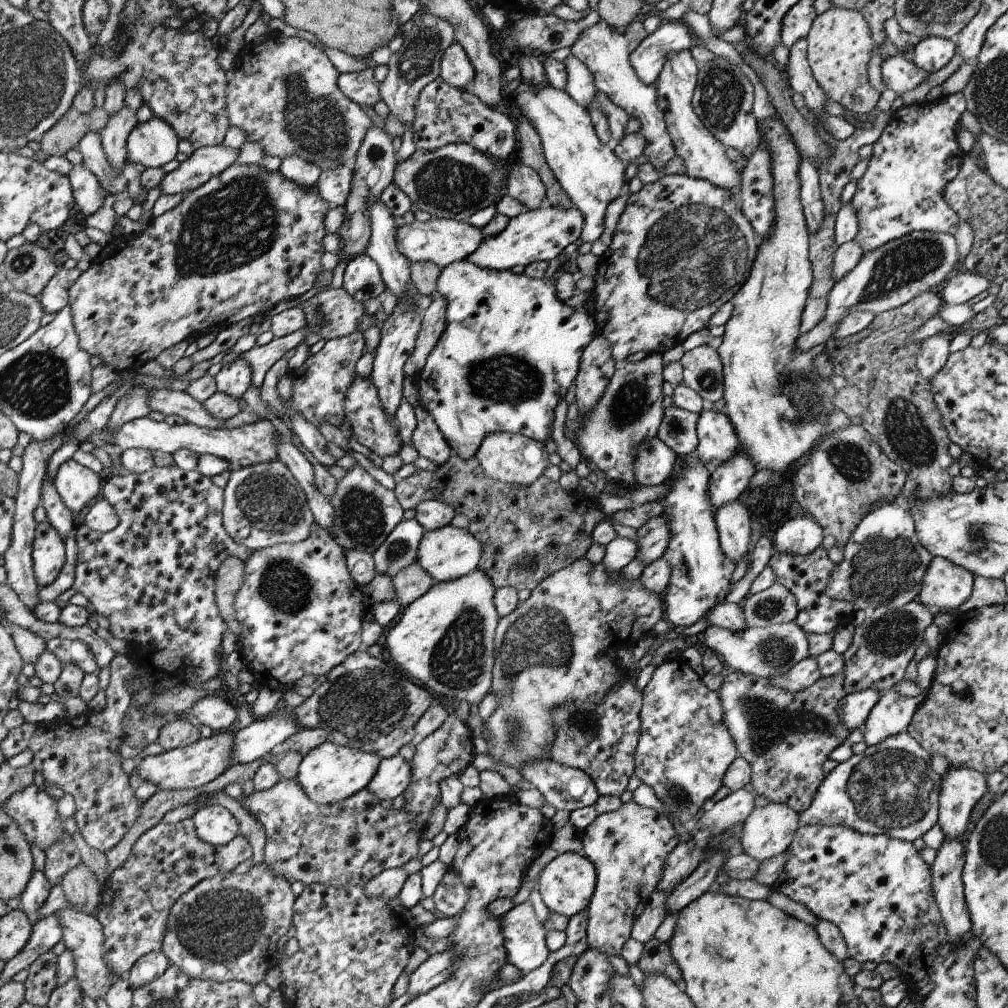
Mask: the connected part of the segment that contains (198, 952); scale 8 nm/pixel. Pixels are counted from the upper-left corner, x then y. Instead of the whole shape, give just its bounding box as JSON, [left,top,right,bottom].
[161,862,294,986]

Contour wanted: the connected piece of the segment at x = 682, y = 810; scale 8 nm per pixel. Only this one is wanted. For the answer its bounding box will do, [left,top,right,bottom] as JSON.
[634,656,739,824]

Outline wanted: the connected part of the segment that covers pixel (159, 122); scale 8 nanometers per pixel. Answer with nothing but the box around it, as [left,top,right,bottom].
[128,117,179,169]

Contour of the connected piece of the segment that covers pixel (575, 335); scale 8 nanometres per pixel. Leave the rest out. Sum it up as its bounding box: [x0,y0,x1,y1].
[413,260,596,458]

